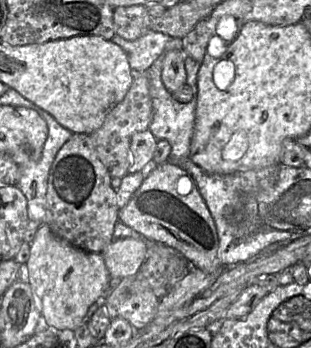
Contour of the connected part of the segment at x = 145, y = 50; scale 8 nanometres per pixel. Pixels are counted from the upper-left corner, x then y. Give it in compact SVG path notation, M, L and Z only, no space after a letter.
M148 30L140 38L129 41L115 34L111 41L119 45L126 53L132 70L145 72L163 53L165 45L173 37Z

